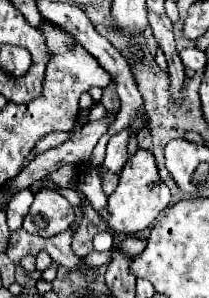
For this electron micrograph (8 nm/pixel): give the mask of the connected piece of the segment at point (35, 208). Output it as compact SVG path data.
M39 189L35 193L29 215L23 221L23 229L33 235L53 237L65 231L75 221L73 205L53 189Z

